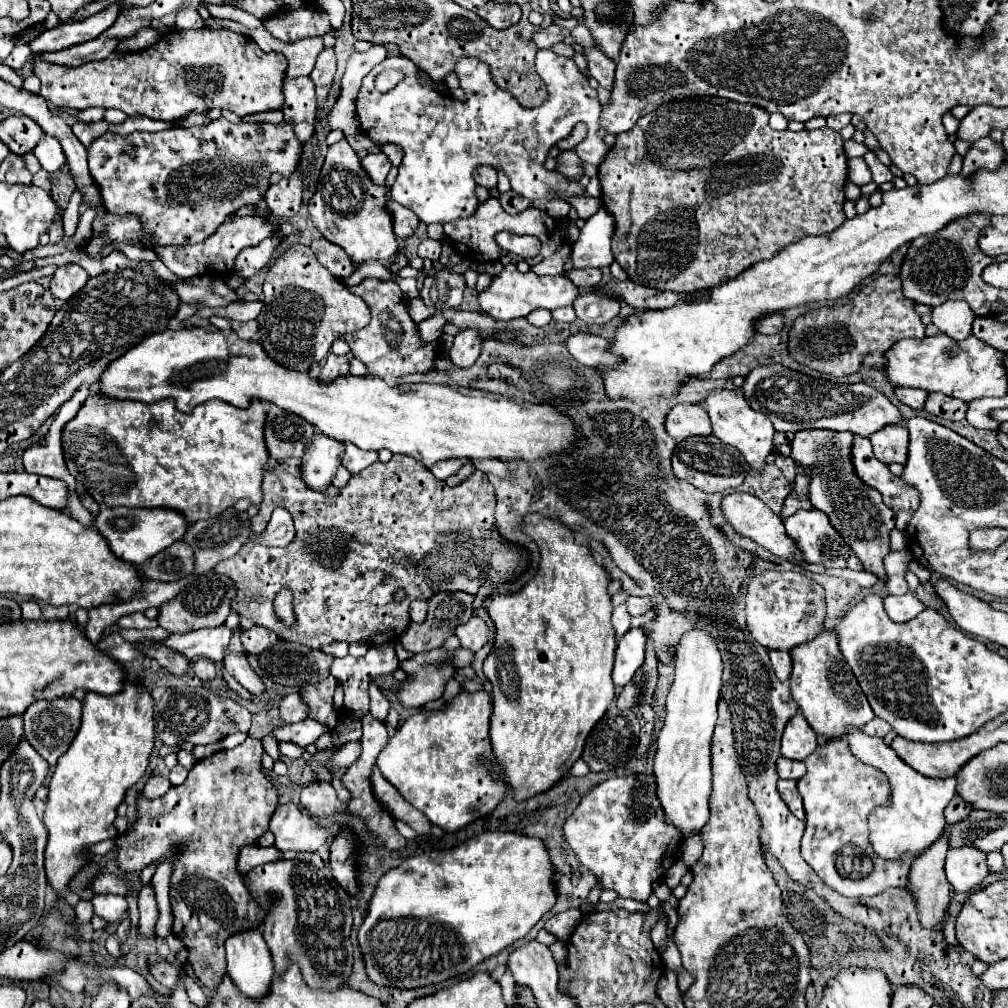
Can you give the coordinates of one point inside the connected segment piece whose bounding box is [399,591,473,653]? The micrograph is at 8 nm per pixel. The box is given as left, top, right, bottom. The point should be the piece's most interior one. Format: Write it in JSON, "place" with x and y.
{"place":[446,610]}

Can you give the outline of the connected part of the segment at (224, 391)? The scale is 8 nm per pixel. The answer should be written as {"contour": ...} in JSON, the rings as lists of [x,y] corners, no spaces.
{"contour":[[[191,327],[181,331],[163,331],[147,337],[125,355],[109,363],[99,381],[99,393],[115,401],[141,401],[157,403],[163,399],[173,399],[181,413],[191,413],[197,405],[221,399],[235,407],[247,409],[253,399],[267,401],[295,413],[317,427],[321,433],[341,441],[353,443],[359,449],[389,449],[391,453],[401,453],[415,457],[425,467],[435,465],[441,459],[541,459],[549,453],[565,453],[577,439],[577,429],[567,415],[555,411],[551,405],[535,405],[521,399],[509,399],[503,395],[467,389],[459,385],[427,385],[411,383],[405,387],[389,387],[381,377],[367,375],[343,375],[333,381],[319,381],[309,375],[309,371],[289,369],[273,361],[257,341],[243,341],[235,331],[221,331],[215,327]]]}

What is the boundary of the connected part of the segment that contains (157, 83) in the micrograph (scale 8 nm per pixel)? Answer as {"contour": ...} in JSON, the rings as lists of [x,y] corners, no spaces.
{"contour":[[[175,29],[157,45],[107,61],[65,67],[33,61],[41,79],[43,99],[69,109],[119,109],[129,117],[145,115],[159,121],[179,121],[191,113],[227,109],[239,117],[283,109],[283,79],[287,61],[281,53],[265,53],[257,43],[227,29]]]}

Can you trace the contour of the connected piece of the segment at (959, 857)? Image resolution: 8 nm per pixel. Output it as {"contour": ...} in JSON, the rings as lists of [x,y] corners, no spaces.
{"contour":[[[973,847],[949,849],[945,859],[945,875],[953,893],[971,893],[989,875],[985,853]]]}

